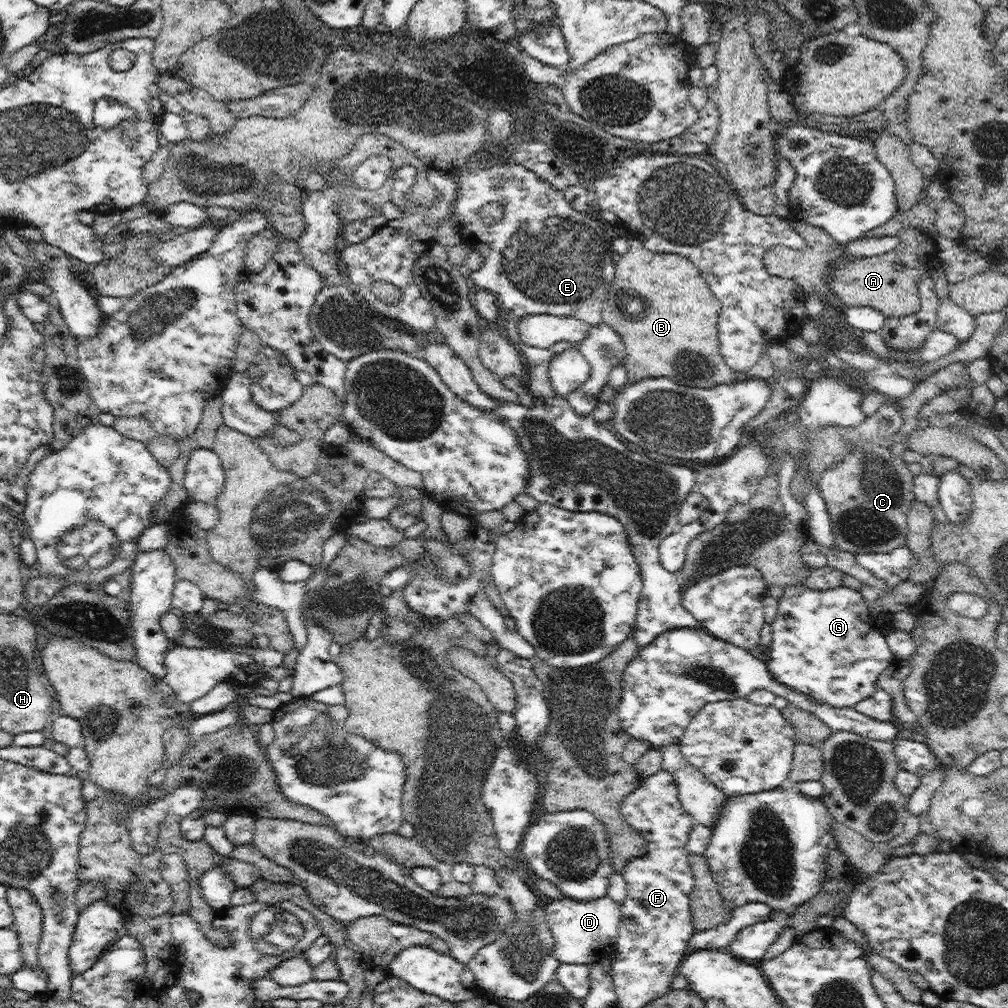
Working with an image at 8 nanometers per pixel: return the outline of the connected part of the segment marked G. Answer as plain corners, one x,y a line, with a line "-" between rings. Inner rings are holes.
798,583
784,588
784,594
778,601
778,613
771,623
773,639
768,649
763,651
764,661
774,680
834,708
853,708
874,694
878,688
878,676
891,666
896,656
871,613
865,591
844,586
812,590

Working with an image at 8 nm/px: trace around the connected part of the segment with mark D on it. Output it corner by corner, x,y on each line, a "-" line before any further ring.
607,894
602,898
581,901
570,897
546,900
544,921
555,940
553,955
561,963
589,964
612,958
618,940
621,906

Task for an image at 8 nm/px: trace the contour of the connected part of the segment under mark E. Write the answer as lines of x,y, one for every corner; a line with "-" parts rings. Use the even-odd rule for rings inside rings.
507,158
496,159
493,164
478,167
464,168
458,171
457,197
453,204
453,212
457,218
459,233
463,242
472,250
484,256
484,262
480,268
471,272
471,279
480,289
486,289
490,294
497,297
498,308
501,310
501,327
512,345
521,350
526,364
526,392
533,398
554,399
557,392
554,390
548,370
550,360
563,350
570,347
565,342
560,342
550,348
536,348
527,346
518,336
518,323
524,316
534,314
550,314
554,316
574,316
580,321
588,323
590,332
588,336
578,342
576,346
591,369
591,377
576,392
568,393
566,398
578,416
593,414
594,408
599,403
600,391
609,382
610,371
614,367
625,365
626,347
624,342
614,330
603,322
601,311
606,306
610,287
615,277
616,255
613,252
613,243
610,234
602,232
604,228
598,224
602,222
593,220
592,217
583,212
578,212
564,198
564,195
553,188
553,186
538,176
535,172
528,170
525,166
513,162
-
490,202
498,202
502,206
502,220
496,224
482,224
482,208

